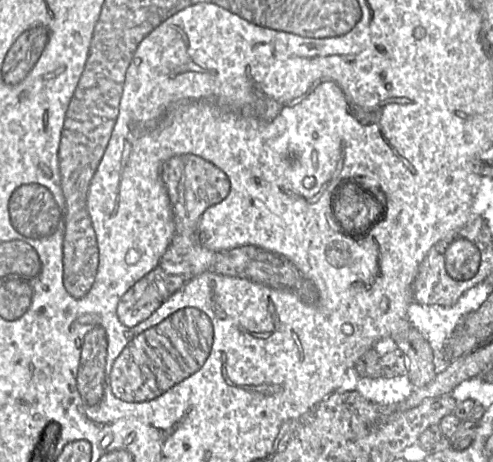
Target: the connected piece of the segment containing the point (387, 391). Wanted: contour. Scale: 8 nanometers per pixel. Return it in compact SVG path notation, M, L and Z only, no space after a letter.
M351 368L336 392L357 391L373 403L391 405L407 399L413 388L408 374L392 378L366 378L360 377L355 368Z

